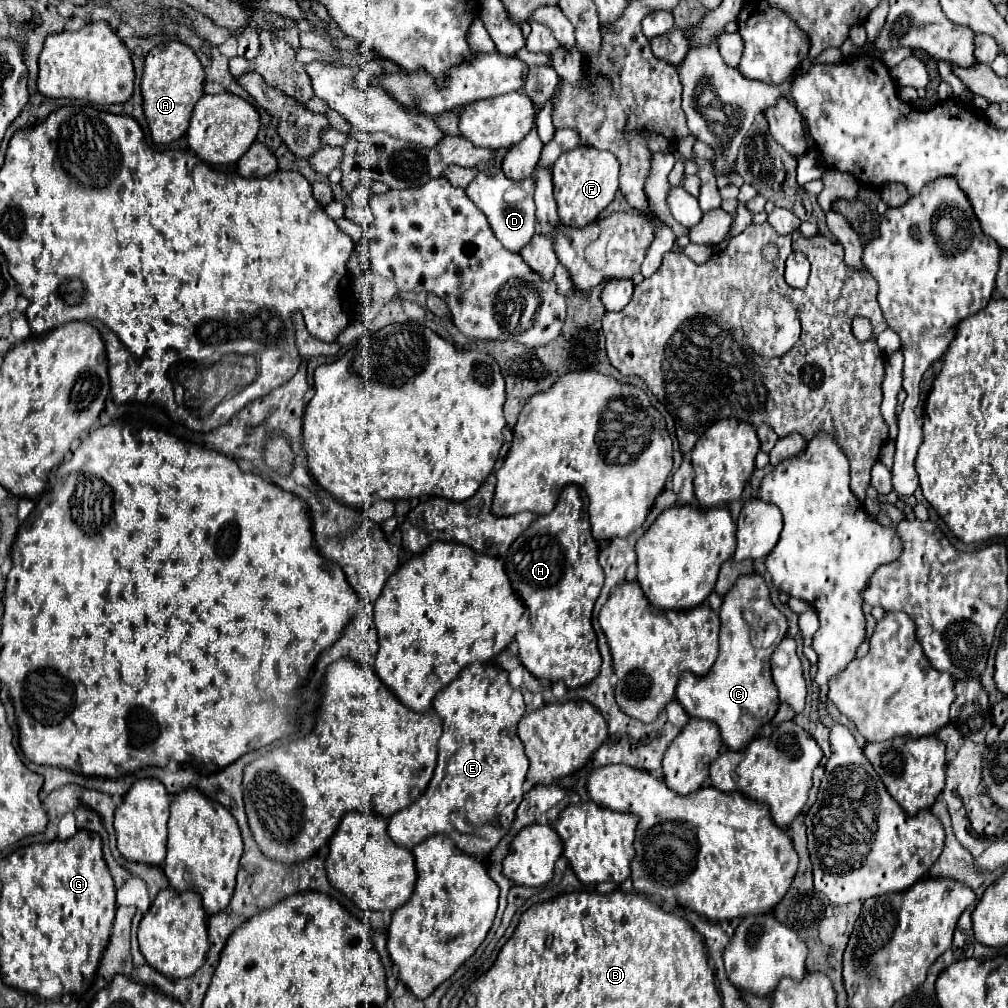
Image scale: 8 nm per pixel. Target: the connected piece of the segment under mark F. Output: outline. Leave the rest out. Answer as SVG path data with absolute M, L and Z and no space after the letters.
M581 145L573 151L563 153L553 163L553 187L559 209L559 221L569 227L587 227L589 223L593 223L601 215L601 211L615 199L619 187L617 173L619 163L609 151L599 151Z

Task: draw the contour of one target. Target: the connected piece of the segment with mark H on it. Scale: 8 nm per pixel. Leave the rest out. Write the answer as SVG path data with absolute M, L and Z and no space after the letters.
M569 485L559 495L557 507L537 517L519 539L509 547L509 553L505 557L505 571L511 579L511 585L515 593L523 599L525 611L521 617L519 631L515 635L515 641L519 643L519 659L525 665L527 671L531 671L537 679L547 681L563 681L569 689L587 685L593 681L601 669L601 655L597 651L597 637L591 625L591 613L593 605L599 597L599 591L603 587L603 569L597 561L597 543L591 535L591 523L587 513L587 495L581 487Z

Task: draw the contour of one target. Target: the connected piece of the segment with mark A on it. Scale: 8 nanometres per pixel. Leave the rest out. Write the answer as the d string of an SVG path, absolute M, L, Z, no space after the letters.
M167 41L151 49L145 57L145 71L141 79L141 93L143 93L143 111L149 123L151 139L155 143L171 143L187 133L189 117L197 99L203 97L203 83L205 71L199 63L195 51L181 43L181 41Z

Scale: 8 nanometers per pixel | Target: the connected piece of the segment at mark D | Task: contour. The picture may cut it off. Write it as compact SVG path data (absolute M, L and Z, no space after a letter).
M489 167L485 171L479 171L479 175L475 175L475 179L465 189L467 197L473 199L479 211L483 211L483 215L487 217L499 243L513 253L519 253L535 233L537 217L535 217L535 203L533 203L533 181L535 177L513 183L505 177L505 173L499 167Z

